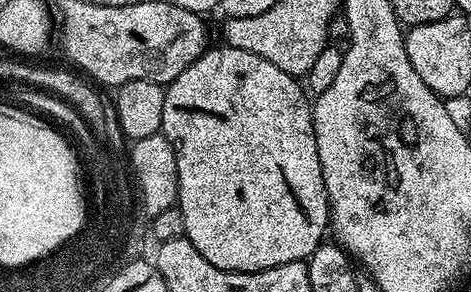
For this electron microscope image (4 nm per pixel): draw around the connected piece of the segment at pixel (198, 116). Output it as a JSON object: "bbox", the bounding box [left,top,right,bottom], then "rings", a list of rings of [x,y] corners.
{"bbox":[160,47,330,273],"rings":[[[210,47],[202,56],[194,59],[194,63],[190,63],[190,67],[186,67],[186,71],[182,71],[182,75],[178,75],[178,79],[171,81],[164,91],[160,132],[174,147],[178,167],[178,191],[180,192],[178,207],[182,211],[182,219],[186,219],[184,236],[190,243],[194,243],[194,247],[198,247],[198,255],[202,255],[202,259],[214,263],[214,267],[222,267],[226,271],[235,273],[266,271],[274,267],[282,267],[282,263],[295,261],[307,262],[308,256],[321,245],[330,229],[328,192],[322,179],[322,163],[318,159],[310,97],[308,101],[303,87],[300,86],[301,82],[297,78],[274,67],[274,63],[258,55],[250,55],[250,51],[219,48]]]}

